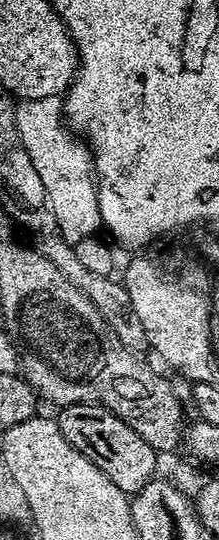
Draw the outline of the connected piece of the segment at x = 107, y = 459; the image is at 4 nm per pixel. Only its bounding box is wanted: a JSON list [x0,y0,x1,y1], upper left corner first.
[57,405,157,495]

